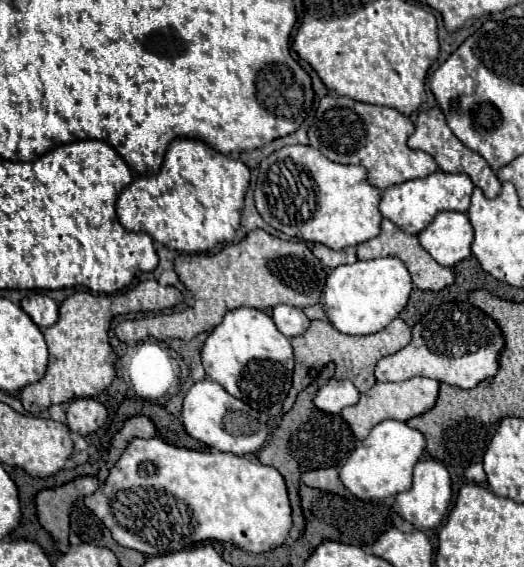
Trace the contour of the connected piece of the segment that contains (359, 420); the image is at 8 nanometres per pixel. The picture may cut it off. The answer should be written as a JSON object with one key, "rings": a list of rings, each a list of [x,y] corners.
{"rings":[[[411,377],[411,379],[399,381],[399,383],[395,383],[395,381],[375,383],[367,393],[361,393],[359,403],[343,409],[341,417],[349,423],[349,427],[357,439],[365,439],[369,435],[369,431],[385,419],[407,421],[411,417],[417,417],[417,415],[429,411],[437,401],[437,393],[439,393],[439,381],[427,379],[427,377]]]}

